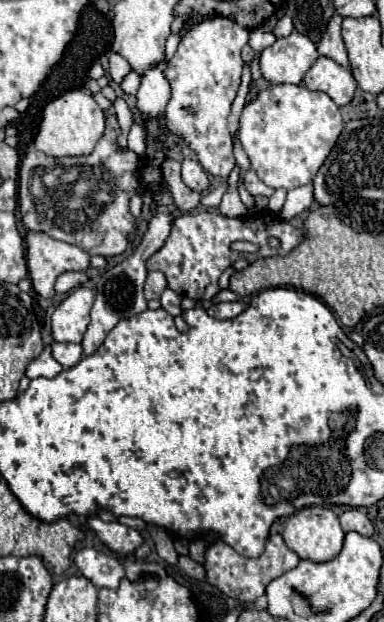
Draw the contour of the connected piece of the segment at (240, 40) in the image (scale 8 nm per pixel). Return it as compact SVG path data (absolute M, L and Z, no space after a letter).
M227 17L203 19L183 33L165 69L165 79L171 85L171 97L165 107L167 129L183 137L185 143L197 151L199 163L207 173L223 179L229 177L235 165L227 117L241 83L241 49L247 45L247 39L249 31Z

